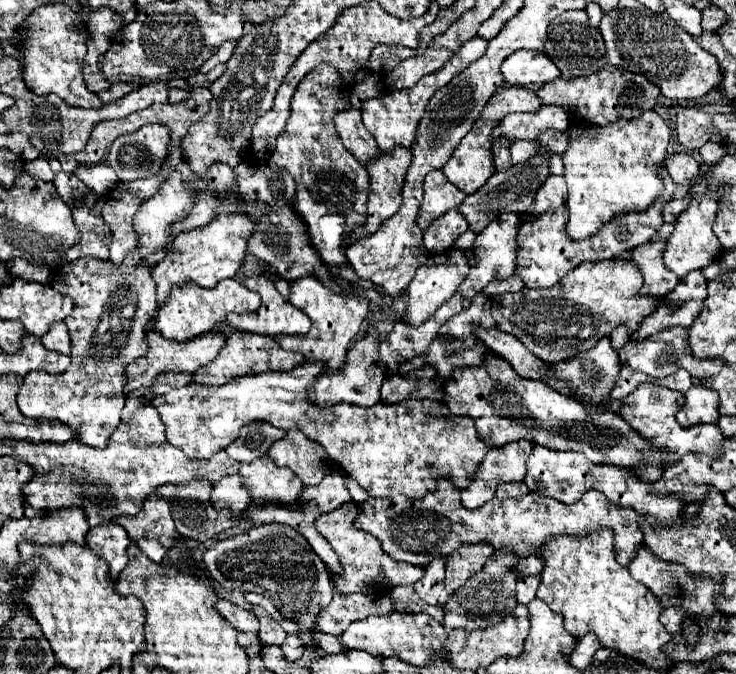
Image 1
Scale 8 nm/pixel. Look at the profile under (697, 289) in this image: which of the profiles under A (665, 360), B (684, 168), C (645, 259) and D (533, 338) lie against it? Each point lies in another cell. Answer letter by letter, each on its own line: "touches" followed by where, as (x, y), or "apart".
A: touches (660, 330)
B: apart
C: touches (673, 288)
D: touches (648, 315)

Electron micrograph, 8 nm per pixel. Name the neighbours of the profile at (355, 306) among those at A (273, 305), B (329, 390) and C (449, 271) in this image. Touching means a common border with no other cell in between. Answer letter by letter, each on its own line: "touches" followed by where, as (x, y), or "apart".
A: touches (302, 312)
B: touches (340, 367)
C: apart

